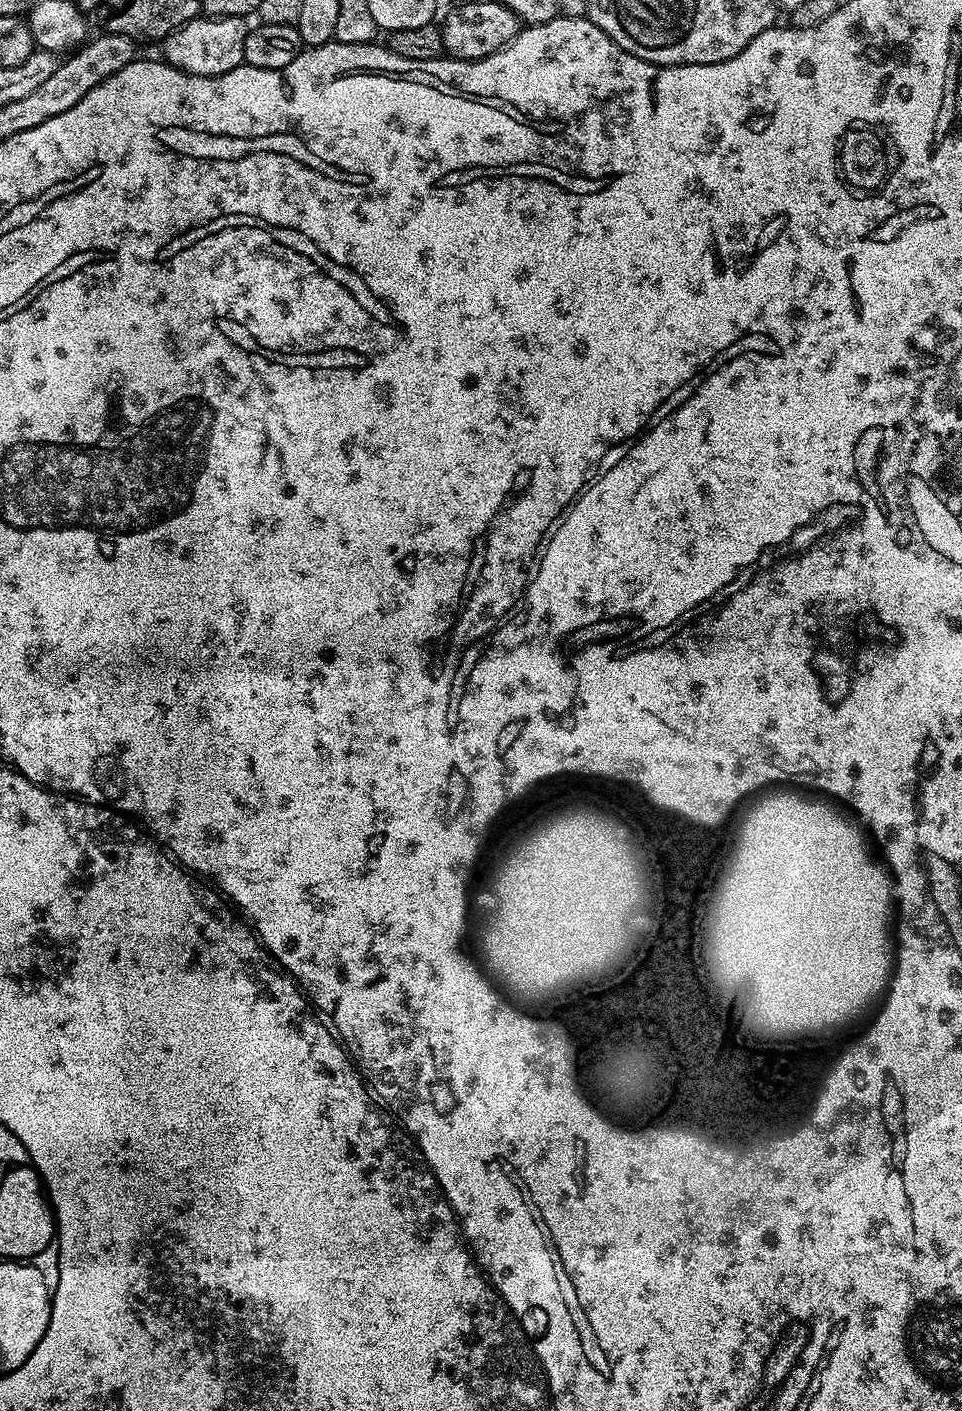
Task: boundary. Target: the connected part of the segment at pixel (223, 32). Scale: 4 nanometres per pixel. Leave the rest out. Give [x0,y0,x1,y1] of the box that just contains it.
[162,16,249,76]

